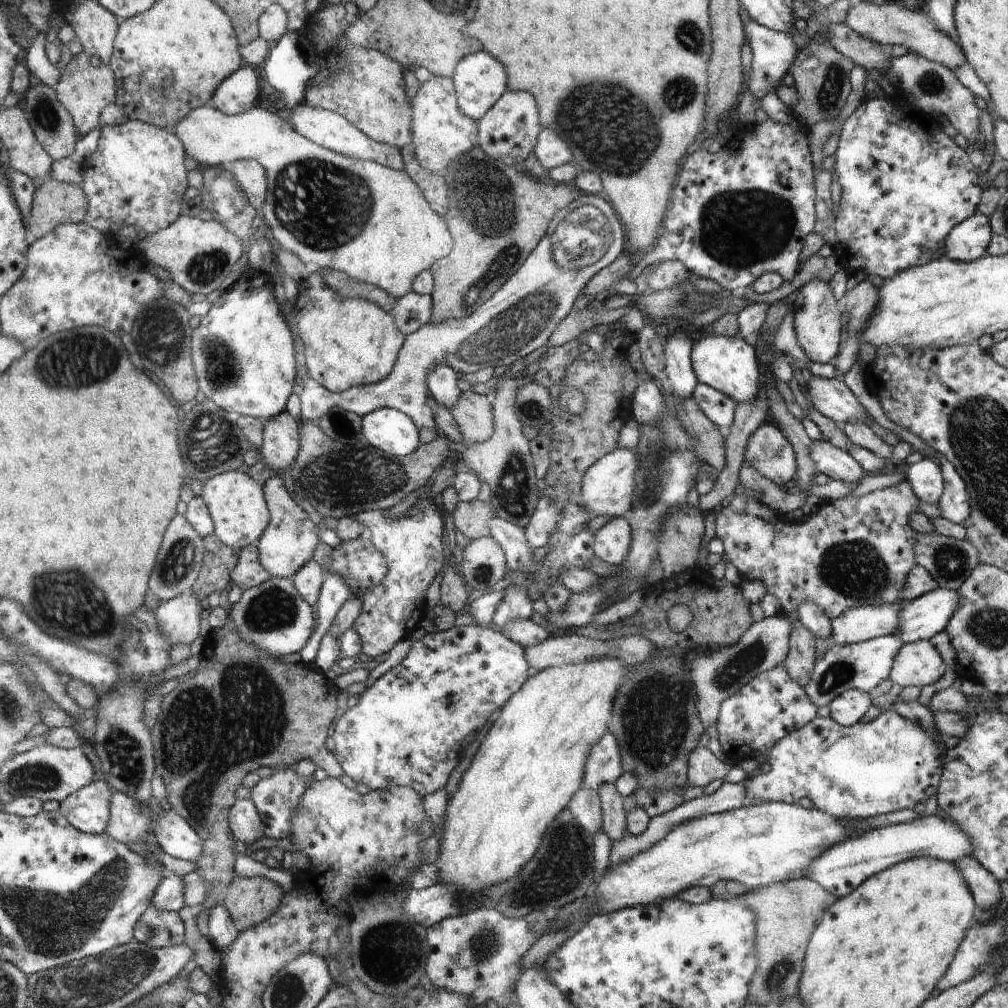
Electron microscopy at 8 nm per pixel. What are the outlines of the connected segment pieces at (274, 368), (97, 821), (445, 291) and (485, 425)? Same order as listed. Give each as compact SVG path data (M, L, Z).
M251 271L243 272L229 290L202 317L202 326L193 337L193 353L201 390L206 398L212 398L225 410L265 422L284 412L288 396L292 394L292 388L296 384L294 338L290 336L282 312L278 312L278 304L272 296L272 286L266 282L266 276L252 274Z
M100 778L68 797L61 803L61 811L78 830L106 834L112 820L114 793L109 783Z
M476 145L455 160L446 170L448 174L442 174L444 178L448 178L448 190L452 190L452 206L444 218L454 238L454 249L430 268L433 276L431 298L434 300L432 324L460 320L474 313L520 268L546 234L554 214L564 206L570 205L570 202L582 193L565 183L546 184L546 180L538 182L526 173L516 172L517 168L504 166L501 160L493 158L483 150L483 147Z
M470 390L461 392L451 413L462 434L463 446L487 441L492 436L492 407L486 395Z

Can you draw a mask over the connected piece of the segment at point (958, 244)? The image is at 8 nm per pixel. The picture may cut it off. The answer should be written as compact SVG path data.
M982 213L973 214L950 230L943 256L952 261L976 262L989 253L993 236L990 219Z

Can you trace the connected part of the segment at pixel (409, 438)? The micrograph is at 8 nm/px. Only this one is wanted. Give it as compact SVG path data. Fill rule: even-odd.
M390 407L376 409L362 417L362 439L384 452L401 457L420 446L418 428L410 415Z

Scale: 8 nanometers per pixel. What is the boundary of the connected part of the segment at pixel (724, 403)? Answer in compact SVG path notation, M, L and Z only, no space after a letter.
M699 383L694 388L692 398L699 404L700 410L703 410L704 414L717 427L723 432L727 432L733 423L733 416L737 403L722 394L720 390L716 390L704 383Z

